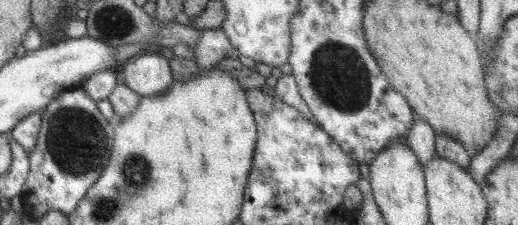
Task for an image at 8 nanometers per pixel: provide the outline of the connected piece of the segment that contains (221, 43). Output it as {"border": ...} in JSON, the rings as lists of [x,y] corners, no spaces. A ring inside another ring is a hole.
{"border":[[[204,29],[198,35],[196,45],[192,45],[195,63],[199,69],[208,70],[214,67],[216,62],[220,62],[228,56],[230,47],[228,37],[222,29]]]}

